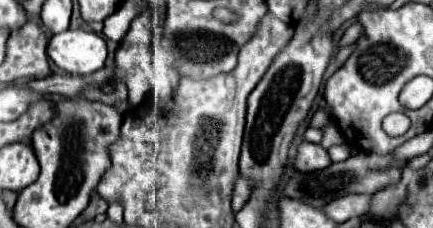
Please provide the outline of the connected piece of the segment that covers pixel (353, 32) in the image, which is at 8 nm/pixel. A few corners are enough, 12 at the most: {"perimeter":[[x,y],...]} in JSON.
{"perimeter":[[356,22],[352,24],[342,40],[340,48],[354,44],[360,34],[362,26]]}

